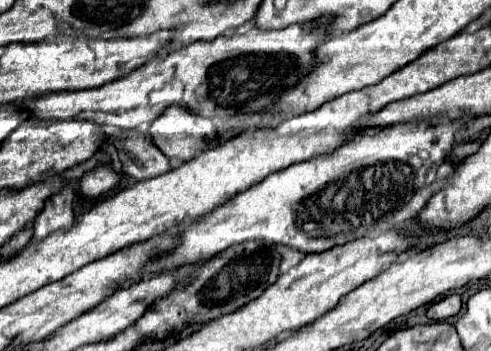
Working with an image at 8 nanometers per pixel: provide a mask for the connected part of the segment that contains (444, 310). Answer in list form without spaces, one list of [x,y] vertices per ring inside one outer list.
[[[452,294],[452,296],[446,296],[444,300],[432,304],[428,308],[428,318],[434,322],[442,322],[450,316],[456,316],[460,310],[462,310],[462,298],[458,294]]]

